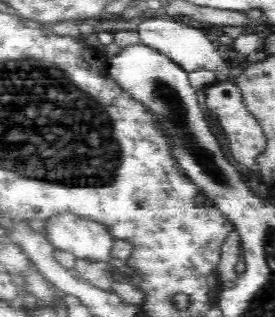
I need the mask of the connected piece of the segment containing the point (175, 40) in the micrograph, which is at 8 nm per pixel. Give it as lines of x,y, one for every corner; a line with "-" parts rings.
149,17
149,19
142,21
136,30
139,32
141,43
167,55
187,72
205,68
215,73
217,82
232,81
234,73
239,71
236,61
230,61
219,56
212,43
212,34
204,29
197,29
195,25
189,27
189,25
181,23
181,21
177,23
171,17

